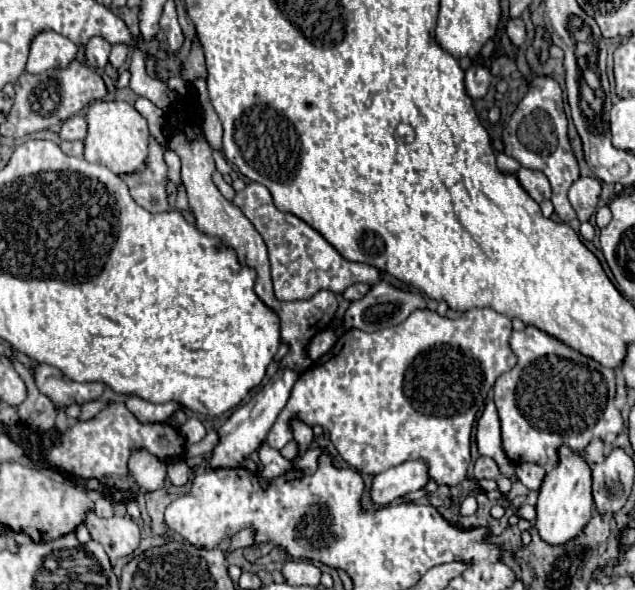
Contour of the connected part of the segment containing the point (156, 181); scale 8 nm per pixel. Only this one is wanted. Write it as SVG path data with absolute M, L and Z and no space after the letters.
M151 139L149 143L149 159L147 169L141 175L125 175L123 181L127 183L131 197L137 205L151 213L167 211L167 195L165 195L165 181L167 181L167 165L163 161L163 147Z

